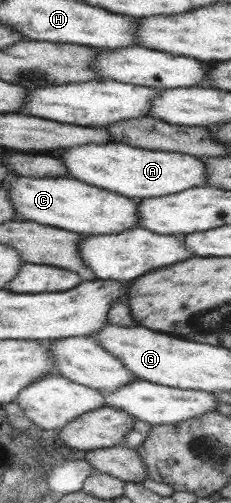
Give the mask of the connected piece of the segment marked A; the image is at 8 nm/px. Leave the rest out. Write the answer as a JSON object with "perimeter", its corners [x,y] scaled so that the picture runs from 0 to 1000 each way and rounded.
{"perimeter":[[[524,282],[342,288],[238,310],[264,312],[290,328],[307,354],[593,398],[792,382],[810,374],[892,368],[905,356],[887,324],[831,306],[610,296]]]}

